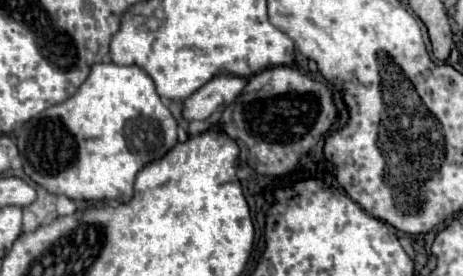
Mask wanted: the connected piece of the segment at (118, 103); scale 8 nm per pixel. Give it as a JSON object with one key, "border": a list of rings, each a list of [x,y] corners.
{"border":[[[114,62],[94,64],[86,82],[74,98],[58,106],[50,106],[42,114],[24,124],[16,138],[24,172],[52,194],[64,194],[72,200],[116,200],[128,202],[134,194],[134,178],[146,162],[154,162],[166,154],[176,142],[176,120],[168,106],[156,94],[152,78],[140,66],[118,66]]]}

